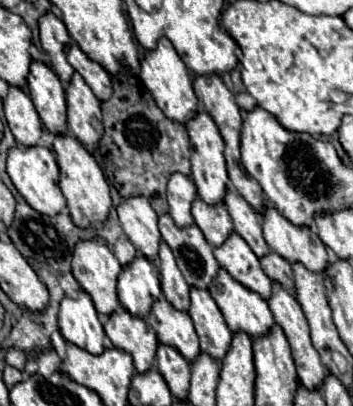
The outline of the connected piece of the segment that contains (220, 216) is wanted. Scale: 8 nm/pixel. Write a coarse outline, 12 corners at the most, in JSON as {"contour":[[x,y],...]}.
{"contour":[[192,203],[192,217],[212,247],[232,233],[224,203]]}

